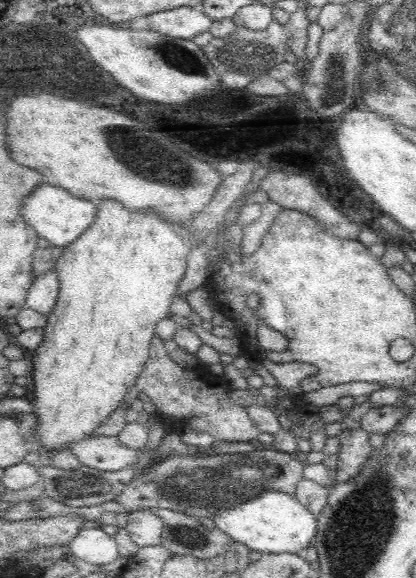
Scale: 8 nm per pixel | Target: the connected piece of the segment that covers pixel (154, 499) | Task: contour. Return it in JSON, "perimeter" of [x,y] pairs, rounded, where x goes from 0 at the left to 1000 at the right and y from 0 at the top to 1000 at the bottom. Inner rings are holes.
{"perimeter":[[[656,777],[611,779],[591,785],[483,787],[459,784],[418,789],[399,799],[363,801],[332,818],[269,869],[305,882],[389,879],[459,896],[505,896],[502,891],[546,877],[596,867],[635,849],[663,848],[707,860],[712,841],[731,825],[736,803],[702,792],[702,785]]]}

